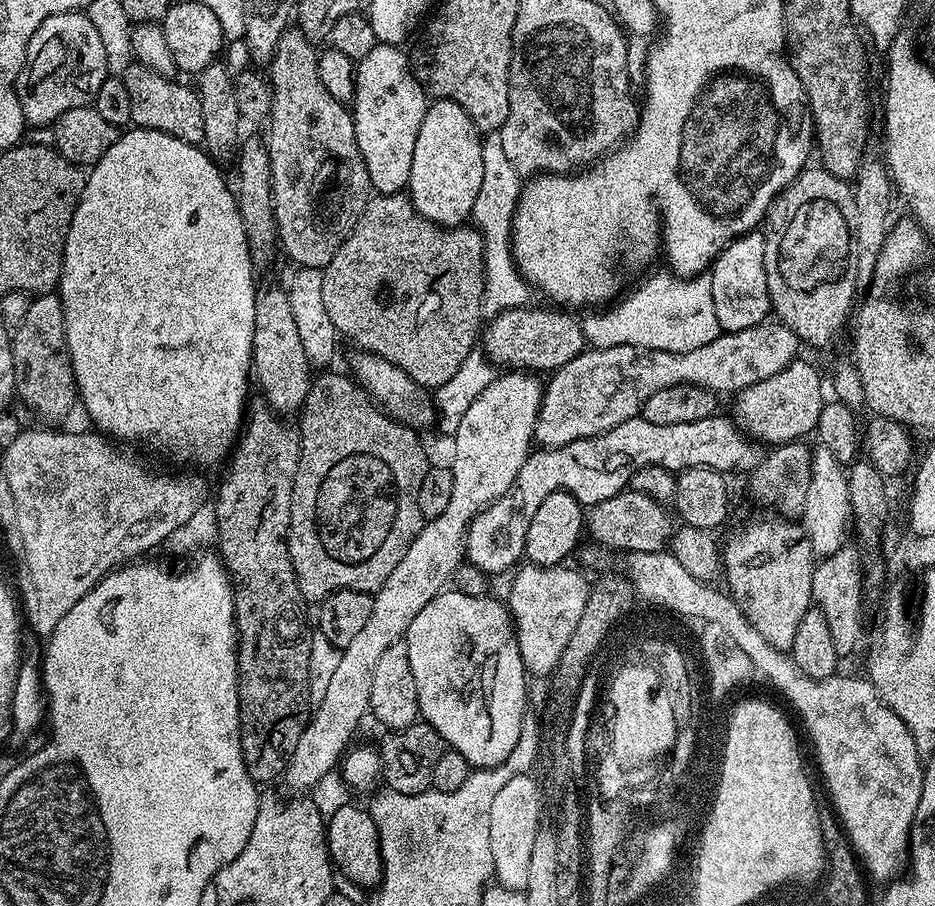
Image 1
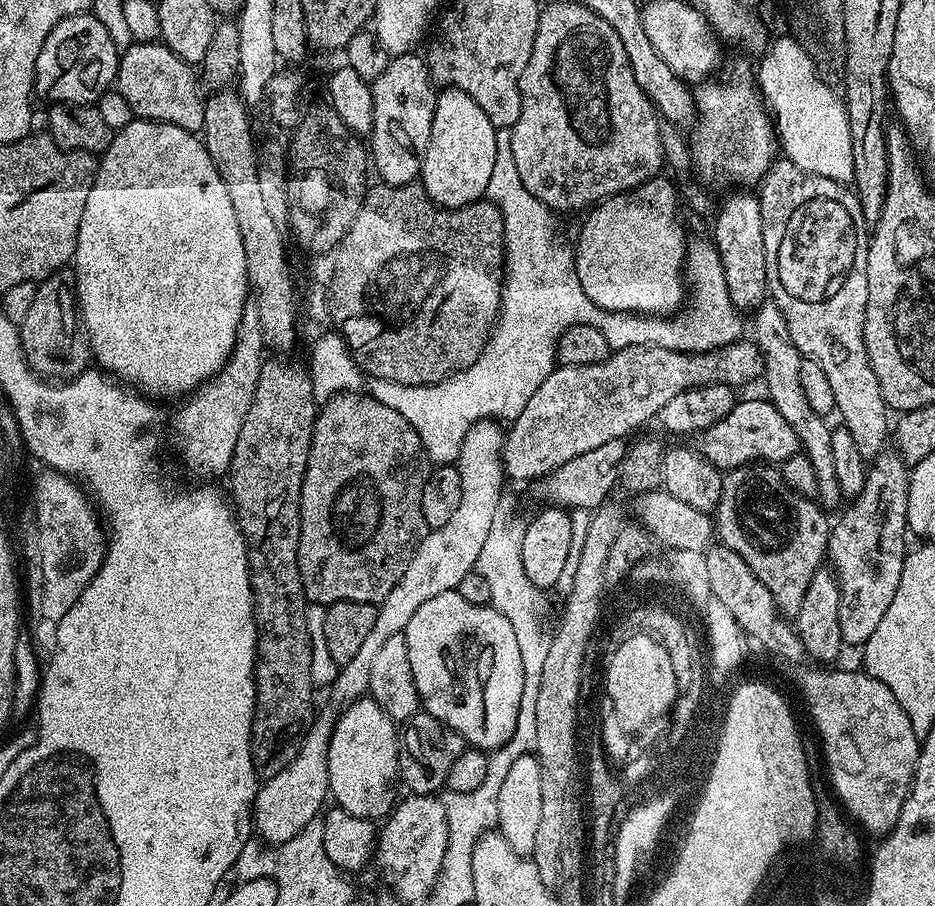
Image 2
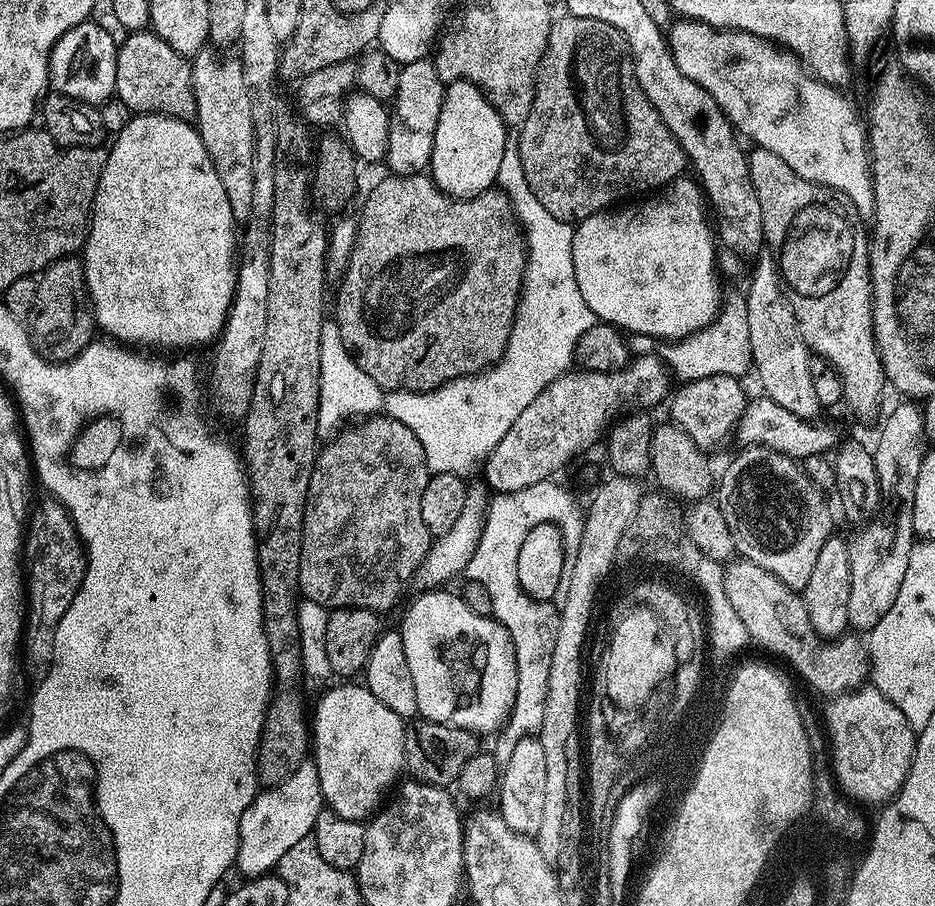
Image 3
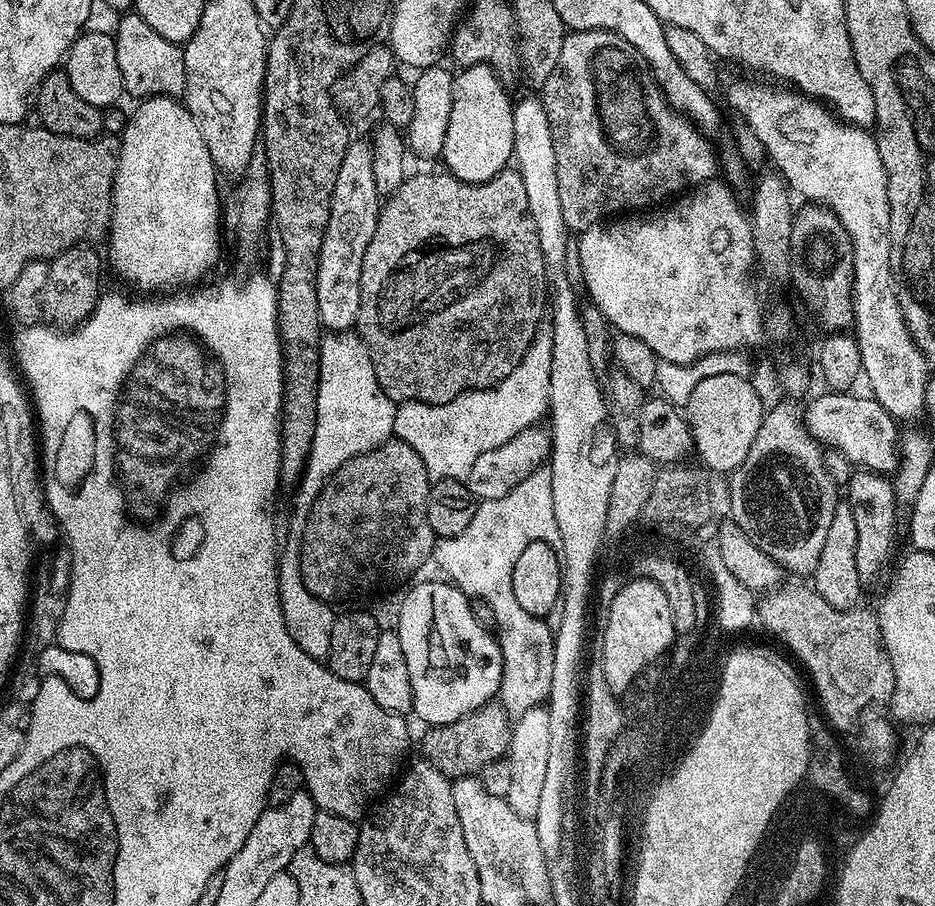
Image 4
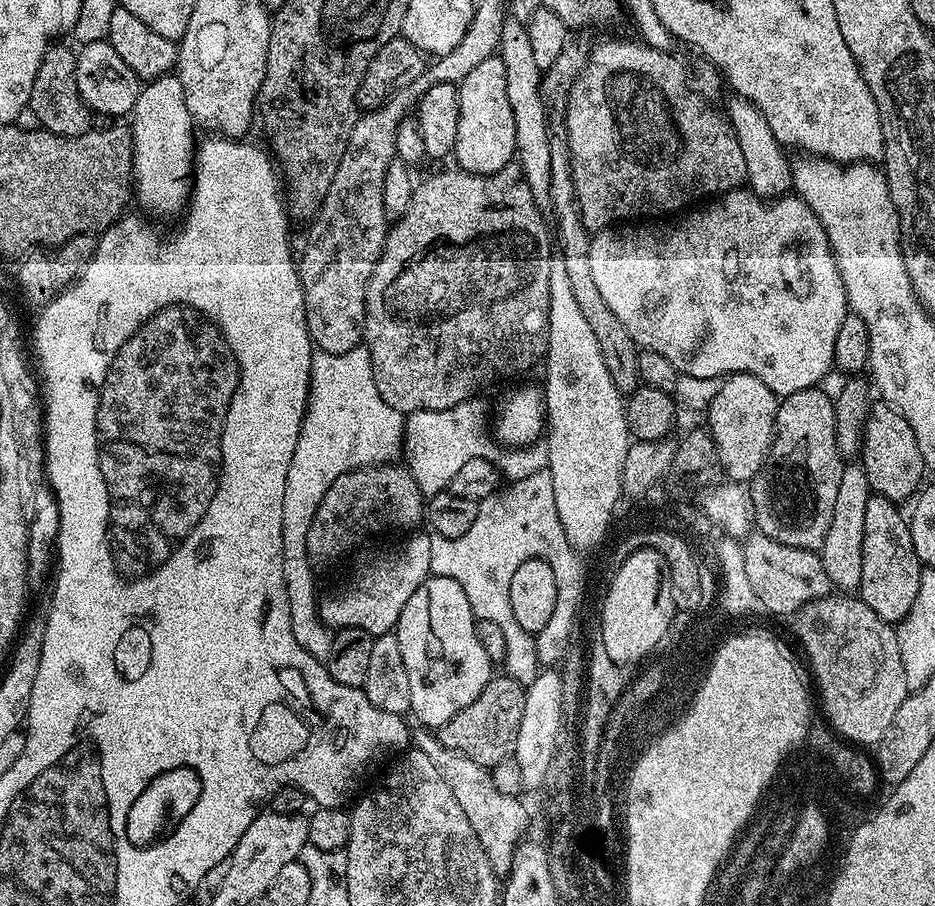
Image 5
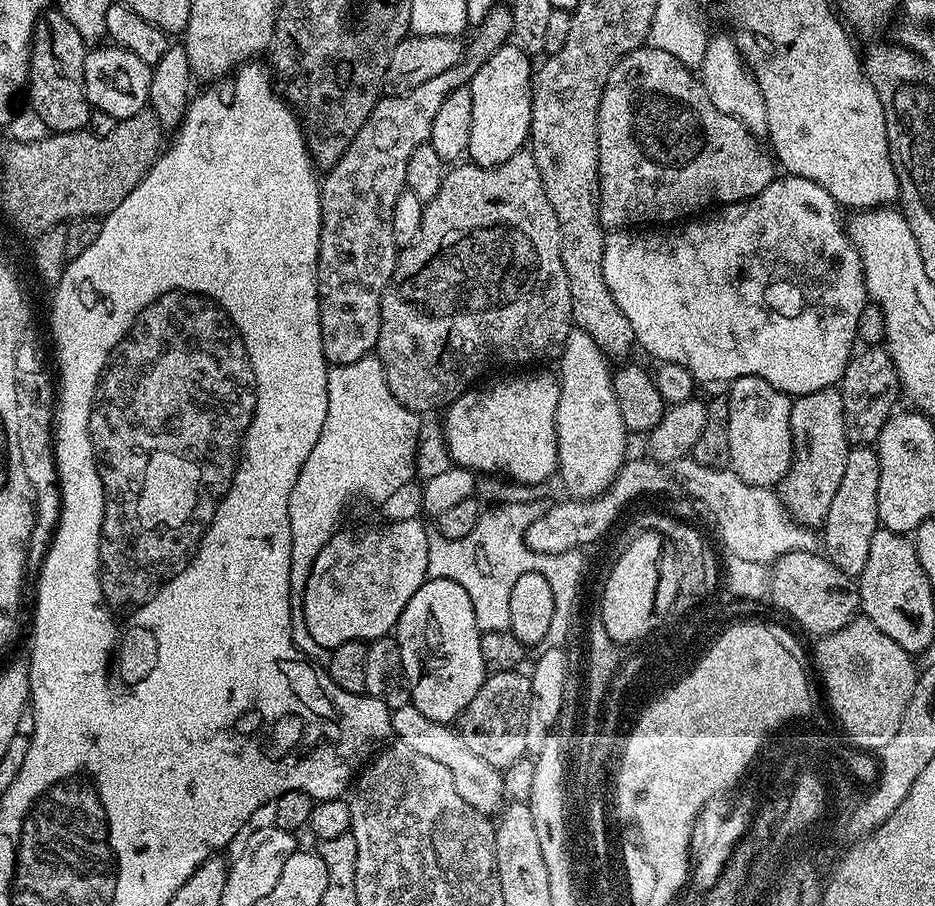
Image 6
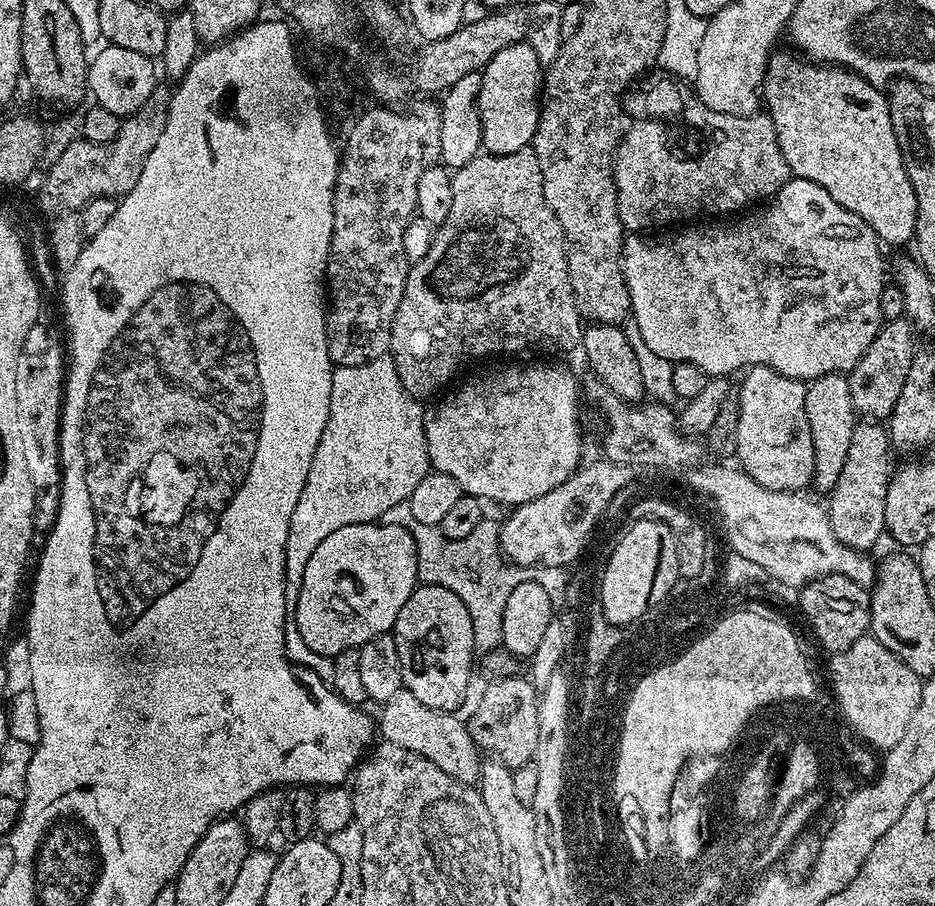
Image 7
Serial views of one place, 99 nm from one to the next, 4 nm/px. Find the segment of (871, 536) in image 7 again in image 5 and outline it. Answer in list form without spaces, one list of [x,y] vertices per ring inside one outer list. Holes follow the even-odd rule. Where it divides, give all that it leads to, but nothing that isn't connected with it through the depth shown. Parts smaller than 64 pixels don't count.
[[[856,462],[845,463],[842,483],[834,501],[834,515],[830,518],[830,530],[818,549],[818,555],[825,568],[831,587],[836,590],[856,590],[862,578],[862,532],[865,529],[867,500],[873,495],[868,485],[868,476]]]

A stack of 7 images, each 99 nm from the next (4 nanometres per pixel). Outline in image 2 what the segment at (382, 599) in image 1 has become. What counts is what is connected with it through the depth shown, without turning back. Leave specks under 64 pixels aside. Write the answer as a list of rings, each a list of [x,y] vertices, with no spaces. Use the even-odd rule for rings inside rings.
[[[480,420],[467,431],[466,438],[459,450],[459,458],[456,461],[456,467],[459,470],[459,477],[462,483],[461,501],[457,510],[453,513],[453,517],[442,527],[433,528],[420,541],[419,546],[415,550],[414,558],[410,560],[410,565],[406,568],[406,573],[390,594],[377,607],[374,627],[366,639],[362,642],[361,649],[349,663],[341,665],[337,671],[334,683],[330,685],[333,700],[340,704],[339,706],[347,706],[355,700],[359,700],[367,695],[370,682],[371,663],[374,662],[375,655],[379,653],[379,648],[383,647],[383,643],[388,638],[403,635],[403,632],[410,624],[410,619],[414,613],[422,606],[424,602],[428,602],[430,598],[437,597],[438,594],[455,591],[456,586],[460,584],[460,579],[475,569],[478,555],[482,552],[482,545],[486,542],[486,537],[490,534],[494,522],[494,515],[500,508],[500,502],[504,498],[502,488],[506,485],[506,477],[504,474],[503,450],[504,450],[505,433],[503,427],[494,420]],[[324,712],[313,717],[307,734],[300,741],[298,754],[286,769],[274,778],[263,781],[256,789],[254,832],[265,845],[275,846],[290,842],[310,821],[317,819],[329,799],[329,744],[333,736],[335,713]]]

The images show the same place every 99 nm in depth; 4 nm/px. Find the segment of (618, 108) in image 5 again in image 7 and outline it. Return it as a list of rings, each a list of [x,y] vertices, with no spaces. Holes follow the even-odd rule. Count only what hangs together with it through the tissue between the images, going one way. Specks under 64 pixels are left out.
[[[675,78],[663,79],[654,81],[649,88],[644,88],[641,92],[633,91],[626,100],[626,116],[632,119],[632,129],[629,132],[625,131],[621,135],[616,145],[616,159],[612,162],[614,186],[616,187],[616,197],[618,198],[618,218],[622,222],[625,233],[644,234],[649,231],[647,228],[664,230],[667,229],[664,228],[667,224],[677,223],[676,225],[679,225],[681,222],[692,222],[697,218],[724,218],[729,214],[740,214],[753,206],[759,205],[761,202],[767,201],[778,190],[782,190],[782,186],[788,180],[793,179],[793,174],[786,162],[786,158],[782,158],[782,146],[778,146],[778,134],[774,130],[774,122],[767,114],[735,116],[734,114],[722,114],[718,110],[710,110],[710,106],[706,106],[698,99],[695,91],[687,83]]]

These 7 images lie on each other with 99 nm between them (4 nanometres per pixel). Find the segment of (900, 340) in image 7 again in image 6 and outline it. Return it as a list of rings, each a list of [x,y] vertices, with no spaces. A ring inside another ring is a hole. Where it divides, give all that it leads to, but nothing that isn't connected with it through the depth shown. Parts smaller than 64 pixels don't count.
[[[868,346],[860,351],[849,360],[838,391],[842,394],[843,424],[846,426],[848,442],[856,446],[868,446],[875,443],[882,426],[895,409],[900,387],[896,367],[885,347]]]

